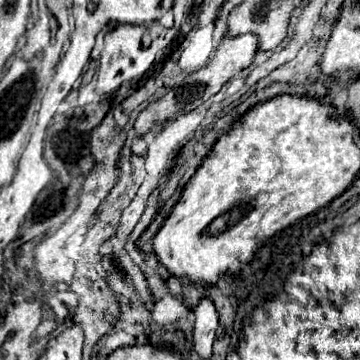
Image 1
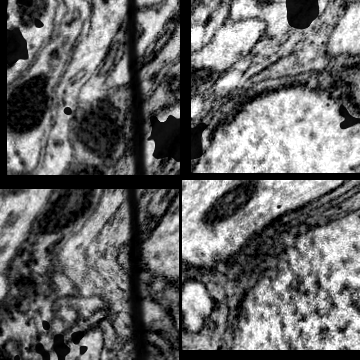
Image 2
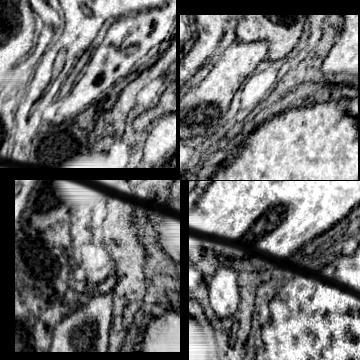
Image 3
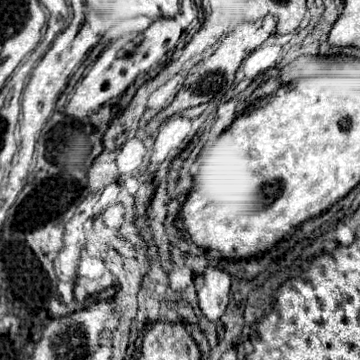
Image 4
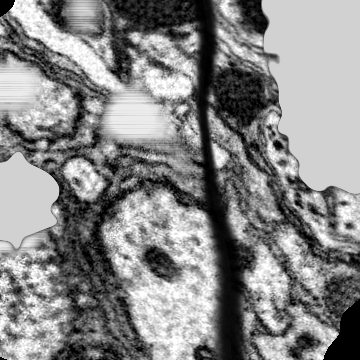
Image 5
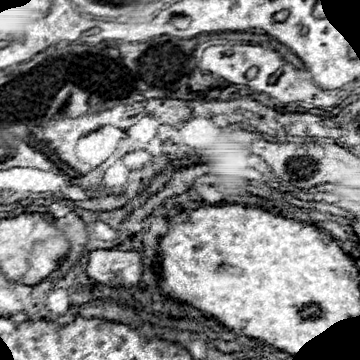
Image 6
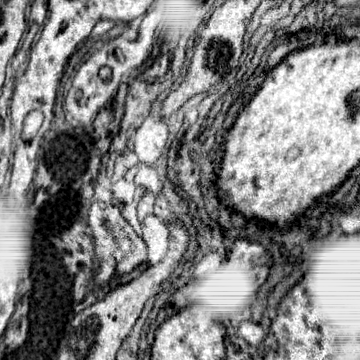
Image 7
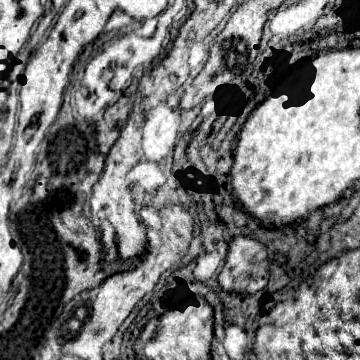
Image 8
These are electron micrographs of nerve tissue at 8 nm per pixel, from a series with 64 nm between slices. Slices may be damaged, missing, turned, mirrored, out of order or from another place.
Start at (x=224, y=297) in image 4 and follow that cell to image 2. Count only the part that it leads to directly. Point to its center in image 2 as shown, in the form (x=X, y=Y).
(x=197, y=304)

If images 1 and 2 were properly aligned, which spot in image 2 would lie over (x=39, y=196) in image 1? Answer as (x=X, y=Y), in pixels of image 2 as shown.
(x=58, y=197)

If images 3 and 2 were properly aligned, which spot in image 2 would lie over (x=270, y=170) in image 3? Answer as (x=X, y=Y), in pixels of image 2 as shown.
(x=276, y=133)

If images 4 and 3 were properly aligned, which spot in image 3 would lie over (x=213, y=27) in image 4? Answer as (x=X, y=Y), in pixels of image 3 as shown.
(x=203, y=44)

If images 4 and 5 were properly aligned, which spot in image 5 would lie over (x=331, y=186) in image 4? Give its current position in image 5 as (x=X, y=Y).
(x=147, y=317)

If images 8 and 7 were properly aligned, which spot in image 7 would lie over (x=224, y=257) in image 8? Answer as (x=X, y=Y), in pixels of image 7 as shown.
(x=231, y=253)

